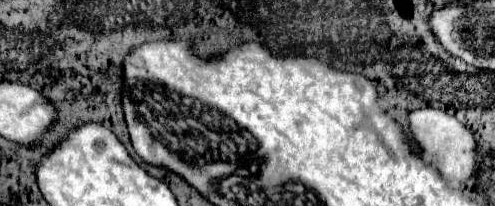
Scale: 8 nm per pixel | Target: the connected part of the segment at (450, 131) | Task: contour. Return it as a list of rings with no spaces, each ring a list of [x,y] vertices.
[[[415,109],[407,117],[409,129],[413,135],[413,141],[421,149],[423,155],[429,155],[431,165],[449,181],[463,183],[471,177],[475,167],[475,141],[473,135],[451,115],[443,111],[427,111],[427,109]]]

